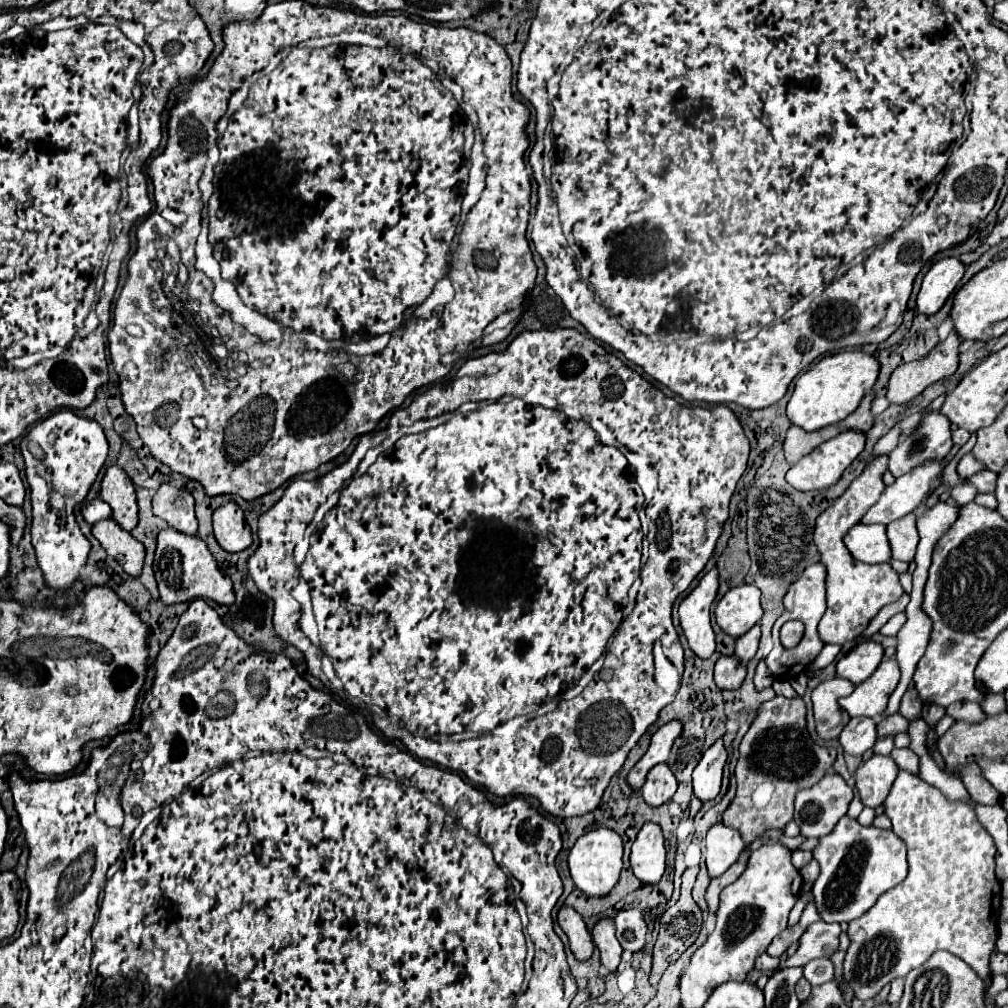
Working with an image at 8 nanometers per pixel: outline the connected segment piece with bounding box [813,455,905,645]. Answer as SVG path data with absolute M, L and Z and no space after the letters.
M887 455L873 459L865 471L849 485L849 489L837 499L837 503L833 503L817 517L813 541L821 553L821 563L827 567L827 611L819 623L819 637L823 643L843 645L855 641L865 631L869 621L881 611L881 607L897 601L905 593L899 583L899 575L891 569L889 563L865 565L853 561L851 553L843 545L843 535L861 521L861 517L869 511L871 505L877 503L879 495L883 493L885 483L881 475L885 469Z

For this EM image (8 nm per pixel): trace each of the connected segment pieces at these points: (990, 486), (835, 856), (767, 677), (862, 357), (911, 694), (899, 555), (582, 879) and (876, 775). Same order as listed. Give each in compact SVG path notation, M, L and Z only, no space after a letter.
M979 471L969 481L979 489L979 493L993 493L997 487L997 475L993 471Z
M847 815L837 823L833 833L819 839L813 857L819 857L821 865L821 873L813 883L813 897L821 919L827 923L857 919L875 905L879 895L907 877L907 847L892 829L863 827Z
M759 661L757 671L755 671L755 687L757 687L757 691L761 691L761 689L765 689L765 687L771 687L773 681L775 681L775 677L773 677L771 671L767 669L765 661Z
M841 351L837 355L827 355L797 377L793 395L787 403L787 417L793 425L805 431L817 431L821 427L839 423L857 409L863 395L875 385L877 375L879 363L869 353Z
M909 687L909 689L905 691L905 695L903 695L899 713L901 713L905 719L915 721L915 719L921 717L921 707L923 707L923 703L921 703L921 699L919 699L919 695L917 695L917 689L915 689L915 687Z
M909 513L887 525L887 537L891 547L891 557L897 561L911 563L915 559L915 549L919 543L919 533L915 527L915 513Z
M593 829L577 839L573 849L569 851L569 871L575 881L575 887L589 897L603 897L607 895L619 881L621 873L621 857L623 857L623 843L615 831L609 829Z
M873 755L871 759L863 761L855 771L855 789L859 791L863 805L873 809L879 807L889 795L897 773L899 767L889 755Z

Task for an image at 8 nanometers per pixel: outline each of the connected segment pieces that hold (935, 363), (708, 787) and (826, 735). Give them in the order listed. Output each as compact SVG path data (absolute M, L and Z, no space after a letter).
M953 331L945 341L937 343L937 347L925 359L897 367L889 381L887 399L891 403L903 405L923 393L935 381L951 377L959 367L961 343L961 337Z
M717 739L701 757L693 771L693 789L701 801L715 799L721 789L723 767L727 763L727 751L723 739Z
M833 677L823 681L813 691L813 715L817 733L821 739L837 739L843 727L849 723L849 713L839 705L841 697L847 697L855 685L847 679Z

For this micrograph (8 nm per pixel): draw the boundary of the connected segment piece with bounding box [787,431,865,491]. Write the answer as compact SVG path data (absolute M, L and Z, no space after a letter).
M845 431L833 439L829 439L827 443L823 443L821 447L817 447L813 453L805 455L801 461L797 461L789 473L787 473L787 481L799 489L799 491L821 491L825 487L831 487L839 481L839 477L843 475L843 471L855 461L855 457L863 451L865 447L865 435L859 431Z

